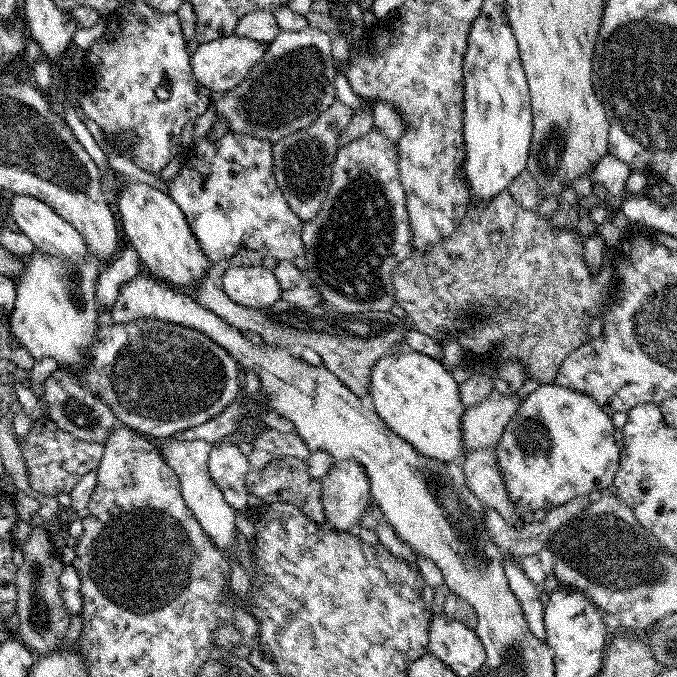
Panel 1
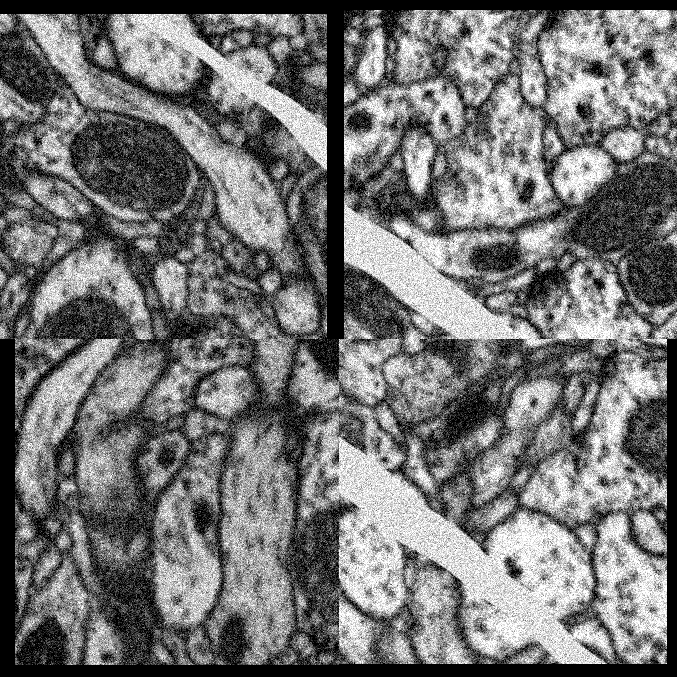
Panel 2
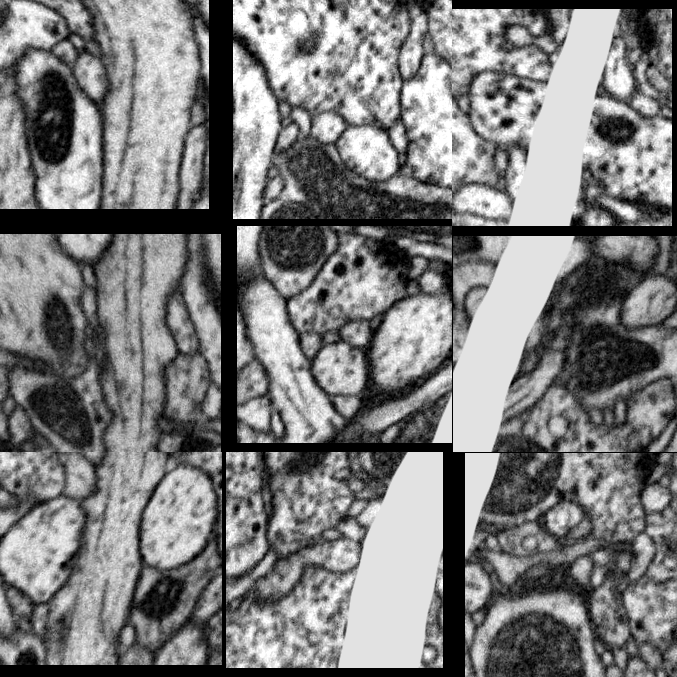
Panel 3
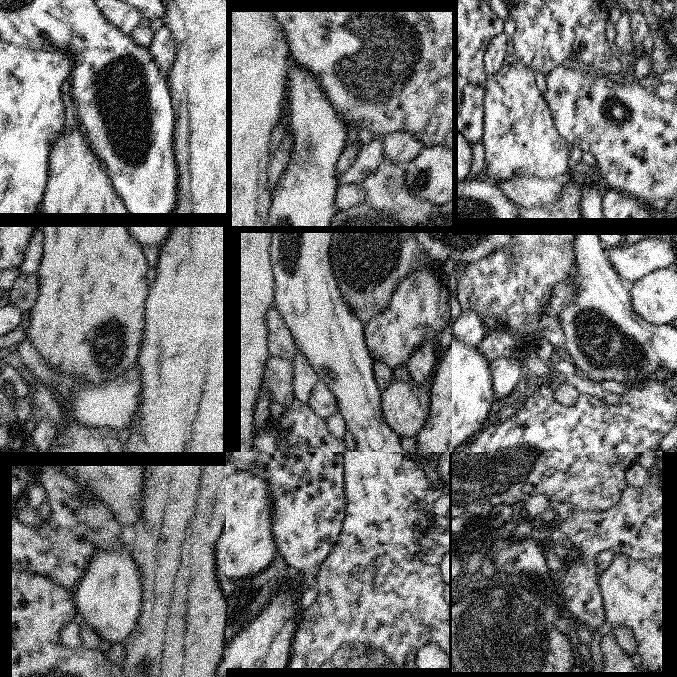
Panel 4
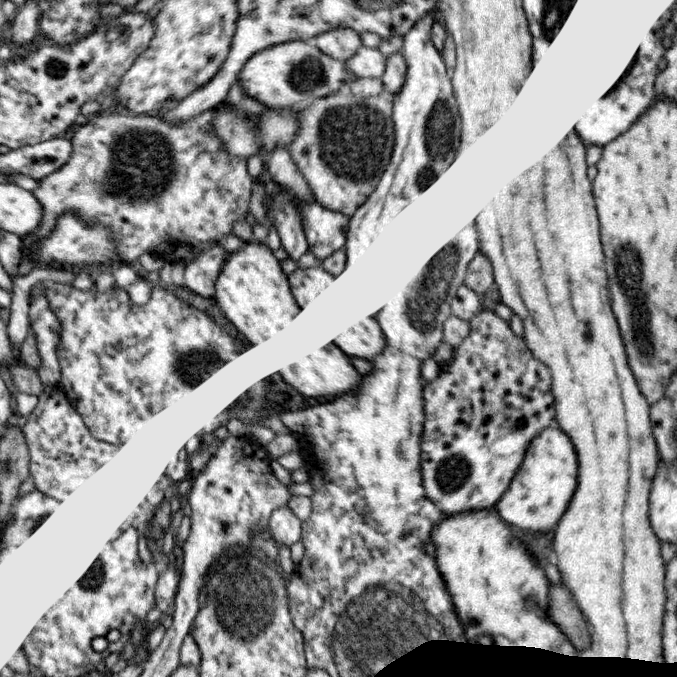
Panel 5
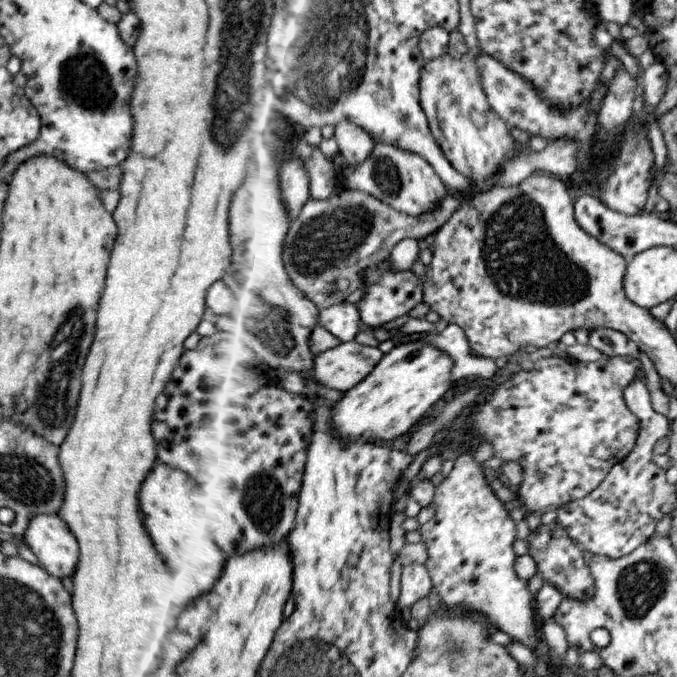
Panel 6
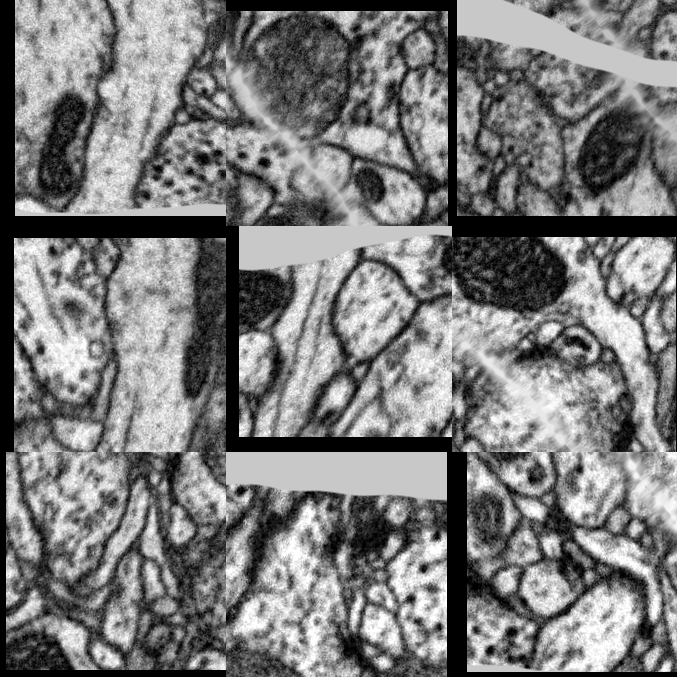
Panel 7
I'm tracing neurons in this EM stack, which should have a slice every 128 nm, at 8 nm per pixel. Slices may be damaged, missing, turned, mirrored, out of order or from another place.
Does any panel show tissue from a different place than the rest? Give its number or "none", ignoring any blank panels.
none

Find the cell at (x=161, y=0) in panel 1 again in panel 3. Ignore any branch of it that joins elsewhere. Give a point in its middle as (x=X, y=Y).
(x=411, y=52)

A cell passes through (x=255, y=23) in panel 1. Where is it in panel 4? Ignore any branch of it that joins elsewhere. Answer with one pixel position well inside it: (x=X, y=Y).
(x=399, y=148)

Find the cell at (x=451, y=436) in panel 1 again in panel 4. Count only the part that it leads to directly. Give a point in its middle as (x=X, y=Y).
(x=237, y=527)

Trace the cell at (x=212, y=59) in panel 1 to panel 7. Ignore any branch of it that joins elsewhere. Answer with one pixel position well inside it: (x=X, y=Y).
(x=395, y=199)

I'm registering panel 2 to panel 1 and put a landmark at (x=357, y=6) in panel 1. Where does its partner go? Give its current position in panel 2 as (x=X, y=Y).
(x=46, y=456)

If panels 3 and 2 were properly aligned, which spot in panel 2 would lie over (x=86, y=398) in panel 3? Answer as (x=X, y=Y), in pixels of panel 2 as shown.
(x=515, y=394)

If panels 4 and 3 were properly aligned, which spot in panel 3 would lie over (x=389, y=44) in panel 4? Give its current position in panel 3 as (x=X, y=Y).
(x=304, y=36)

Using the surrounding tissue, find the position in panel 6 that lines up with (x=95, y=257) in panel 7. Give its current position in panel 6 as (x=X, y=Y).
(x=109, y=30)

